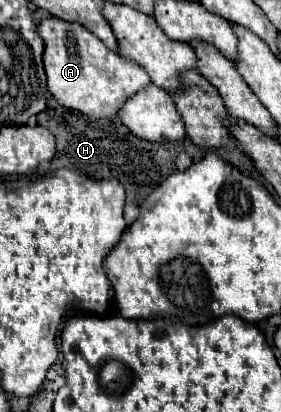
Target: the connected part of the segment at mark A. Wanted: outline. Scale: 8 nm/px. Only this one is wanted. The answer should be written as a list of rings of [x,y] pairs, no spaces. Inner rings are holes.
[[[48,18],[38,24],[38,34],[44,40],[44,70],[48,76],[50,94],[70,110],[86,110],[86,116],[110,120],[134,94],[152,84],[146,70],[134,62],[126,62],[120,54],[108,50],[100,38],[76,22]]]

